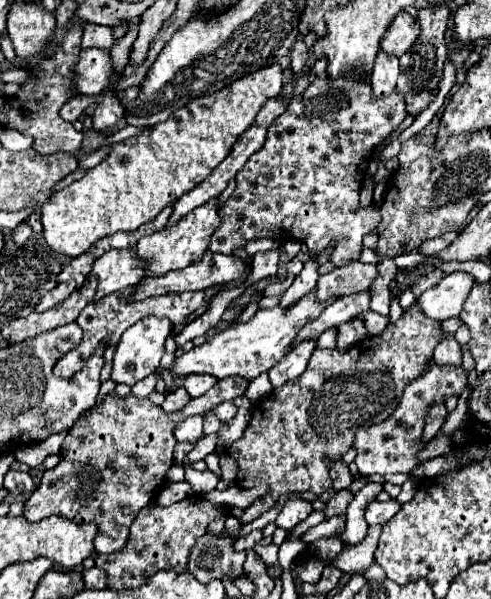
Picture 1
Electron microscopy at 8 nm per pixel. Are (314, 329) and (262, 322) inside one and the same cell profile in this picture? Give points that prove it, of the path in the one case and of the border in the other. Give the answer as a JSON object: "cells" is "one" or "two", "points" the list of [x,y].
{"cells":"two","points":[[289,351],[288,348],[292,345],[294,338],[300,333],[300,330],[308,322],[318,318],[326,304]]}

